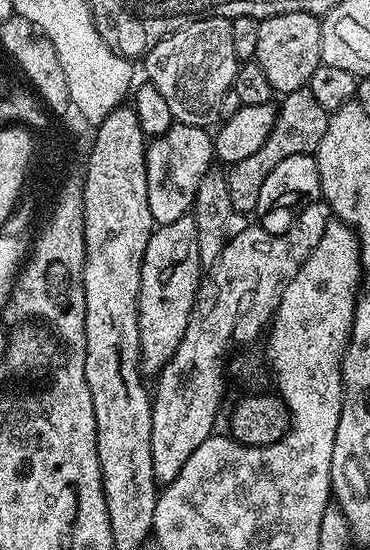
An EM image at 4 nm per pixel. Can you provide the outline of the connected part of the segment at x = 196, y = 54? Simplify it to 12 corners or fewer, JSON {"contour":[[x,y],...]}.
{"contour":[[231,20],[150,48],[145,78],[179,123],[209,128],[239,60]]}

